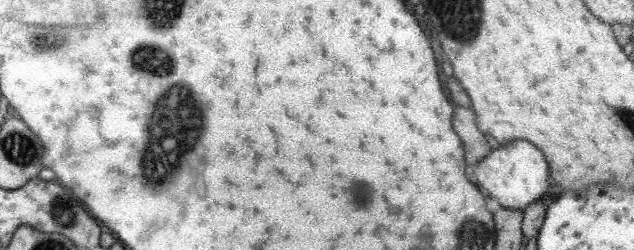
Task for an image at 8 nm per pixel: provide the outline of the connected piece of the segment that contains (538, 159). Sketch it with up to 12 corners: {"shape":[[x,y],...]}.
{"shape":[[514,140],[477,163],[479,187],[523,210],[546,193],[549,163]]}

